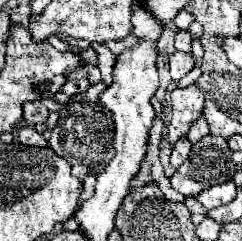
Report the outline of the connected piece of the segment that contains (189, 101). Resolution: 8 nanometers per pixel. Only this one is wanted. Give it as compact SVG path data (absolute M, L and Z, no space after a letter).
M192 84L188 88L174 88L170 92L170 124L168 124L168 140L176 144L176 140L188 134L192 122L202 116L204 94Z

